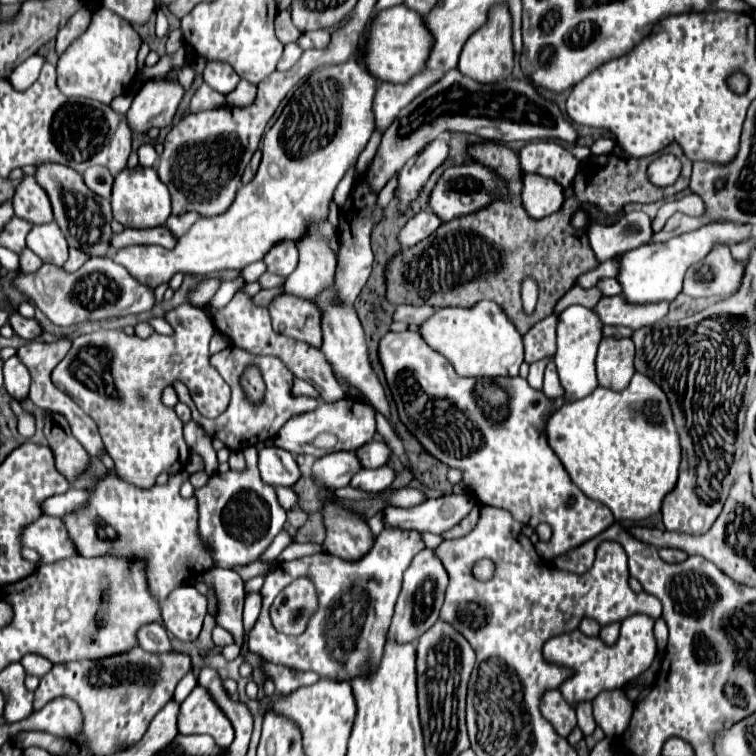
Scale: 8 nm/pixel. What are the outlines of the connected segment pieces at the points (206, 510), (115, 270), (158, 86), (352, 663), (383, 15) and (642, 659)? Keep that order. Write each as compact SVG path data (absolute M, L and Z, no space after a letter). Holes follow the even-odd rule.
M254 446L248 448L248 464L244 470L214 474L204 488L196 490L194 496L198 500L200 536L212 550L214 562L220 568L254 562L286 522L286 510L280 506L276 490L260 478L258 452Z
M90 258L78 272L68 274L58 266L44 264L36 274L20 274L16 288L32 300L48 318L58 326L72 326L88 320L104 320L114 316L140 314L154 306L154 290L146 290L112 258Z
M148 80L134 96L126 114L134 134L146 134L150 128L166 128L172 124L184 88L174 80Z
M388 526L388 528L382 530L380 536L376 536L376 544L370 550L370 554L366 554L358 562L346 562L338 556L318 552L318 554L304 556L304 558L298 558L298 560L292 560L292 562L278 564L278 570L274 570L272 574L266 576L264 586L260 590L262 607L254 628L248 632L248 652L256 654L262 660L268 660L272 664L290 666L292 670L302 670L302 672L312 670L320 676L328 676L328 678L334 678L334 680L352 680L354 676L364 674L370 666L376 666L382 658L382 646L386 642L386 632L388 632L388 626L390 626L394 604L396 604L396 598L400 594L402 574L410 566L412 558L424 548L426 548L426 544L424 544L420 532ZM298 576L312 578L312 582L316 584L316 590L318 590L320 608L312 616L308 628L302 636L284 636L284 634L274 630L274 626L270 622L270 616L268 616L268 610L270 610L274 598L278 596L278 592L282 588L286 588L290 582L294 582Z
M398 4L388 10L382 10L374 18L374 24L370 26L366 36L364 64L374 78L388 80L394 84L404 84L410 82L416 74L426 70L426 58L430 56L432 44L434 44L434 36L426 28L424 18L416 10Z
M634 614L622 620L620 638L614 646L602 644L600 638L588 638L580 630L550 638L544 644L544 658L548 662L574 670L574 678L560 686L560 692L566 698L566 702L578 704L584 700L594 700L602 690L624 688L630 680L636 680L640 674L644 674L656 658L656 640L652 628L654 628L652 618L646 618L644 614Z

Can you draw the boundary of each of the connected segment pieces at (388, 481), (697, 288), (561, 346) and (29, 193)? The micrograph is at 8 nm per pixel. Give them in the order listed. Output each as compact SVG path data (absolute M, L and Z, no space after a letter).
M382 466L376 470L362 468L350 482L352 488L360 488L366 492L382 492L390 488L394 482L394 470L390 466Z
M726 246L714 248L704 260L688 268L682 292L692 298L702 296L728 298L742 284L744 266L746 262L734 260Z
M570 306L560 314L560 322L557 326L557 350L554 362L558 366L560 382L566 390L566 394L572 394L572 400L580 400L592 394L592 390L598 388L596 382L596 370L594 370L594 358L598 344L602 340L602 326L600 318L590 308L584 306Z
M26 176L16 188L14 214L32 224L48 224L54 220L48 194L32 176Z

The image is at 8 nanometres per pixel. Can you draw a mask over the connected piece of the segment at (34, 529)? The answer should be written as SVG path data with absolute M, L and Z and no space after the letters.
M42 516L34 520L34 524L26 526L26 530L22 532L22 546L32 548L40 554L38 566L52 564L60 558L76 554L74 548L70 546L68 534L60 518L52 518L52 516Z

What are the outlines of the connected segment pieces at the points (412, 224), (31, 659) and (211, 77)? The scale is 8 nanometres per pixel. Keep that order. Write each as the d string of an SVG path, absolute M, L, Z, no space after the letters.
M418 212L414 218L408 220L408 224L402 228L398 240L404 248L410 248L414 244L418 244L420 240L428 238L434 230L438 230L438 226L442 224L442 220L434 214L434 212Z
M26 654L26 658L22 658L20 664L24 666L26 674L38 676L38 678L42 678L42 676L44 676L46 672L50 672L50 668L52 668L52 664L50 664L46 658L38 656L38 654Z
M210 62L204 68L202 78L212 90L216 90L216 92L220 92L224 96L230 94L240 82L240 76L232 70L230 64L224 64L224 62Z

